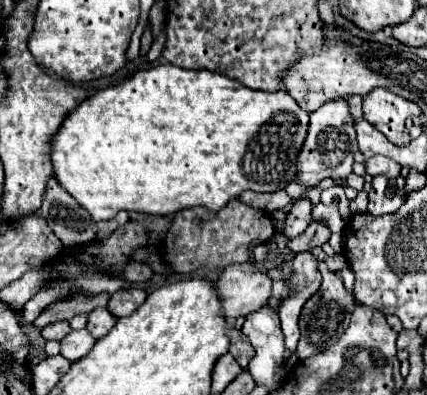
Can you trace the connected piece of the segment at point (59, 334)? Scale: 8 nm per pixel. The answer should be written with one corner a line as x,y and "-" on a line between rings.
61,321
61,323
53,323
53,325
45,327
45,329
41,331
41,335
43,335
45,341
61,341
69,331
71,331
69,323

